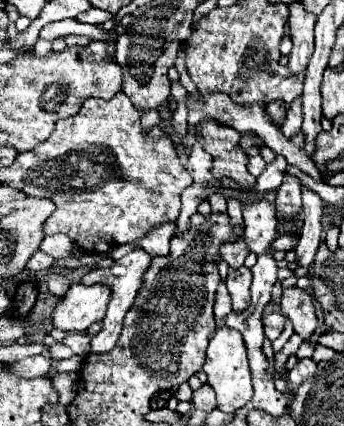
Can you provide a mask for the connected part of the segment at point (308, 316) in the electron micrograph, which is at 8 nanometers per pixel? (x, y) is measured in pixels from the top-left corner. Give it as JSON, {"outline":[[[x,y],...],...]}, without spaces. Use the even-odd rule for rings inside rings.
{"outline":[[[297,287],[285,289],[281,297],[281,311],[287,313],[295,333],[301,335],[303,339],[309,339],[315,333],[317,317],[315,317],[313,297],[305,289],[297,289]]]}

